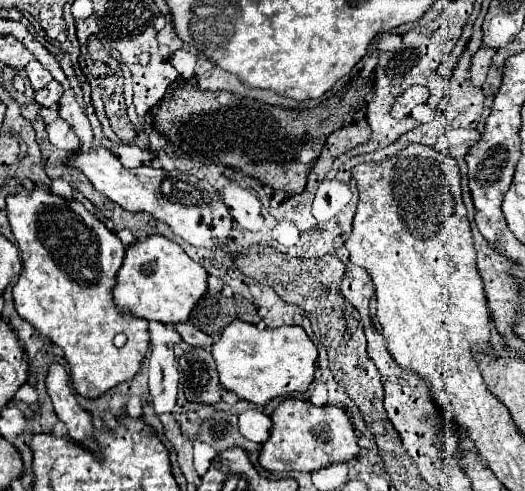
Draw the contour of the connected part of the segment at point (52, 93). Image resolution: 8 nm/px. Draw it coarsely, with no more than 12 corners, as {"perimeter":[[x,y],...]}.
{"perimeter":[[52,80],[34,92],[40,106],[58,104],[62,86]]}

